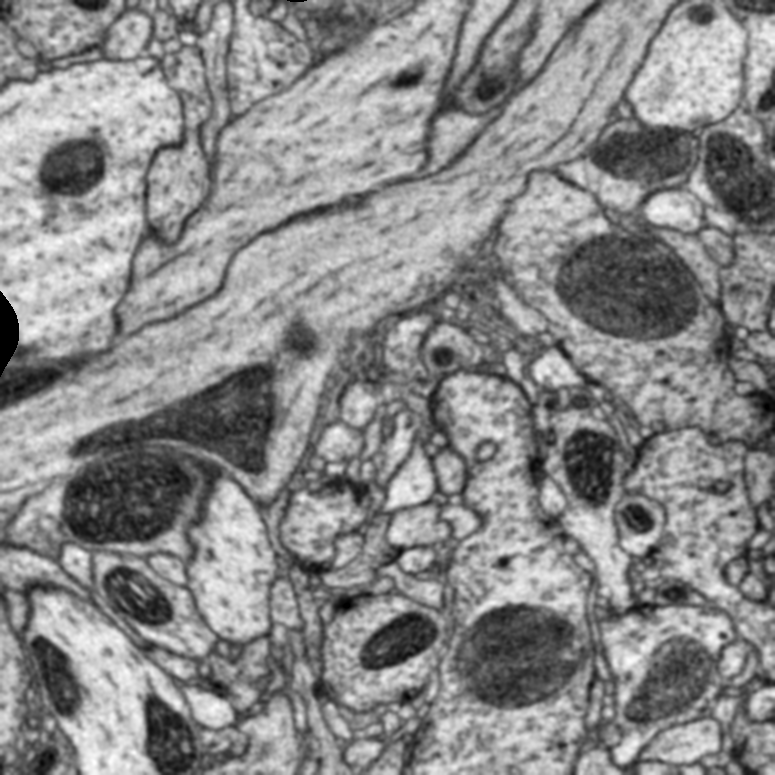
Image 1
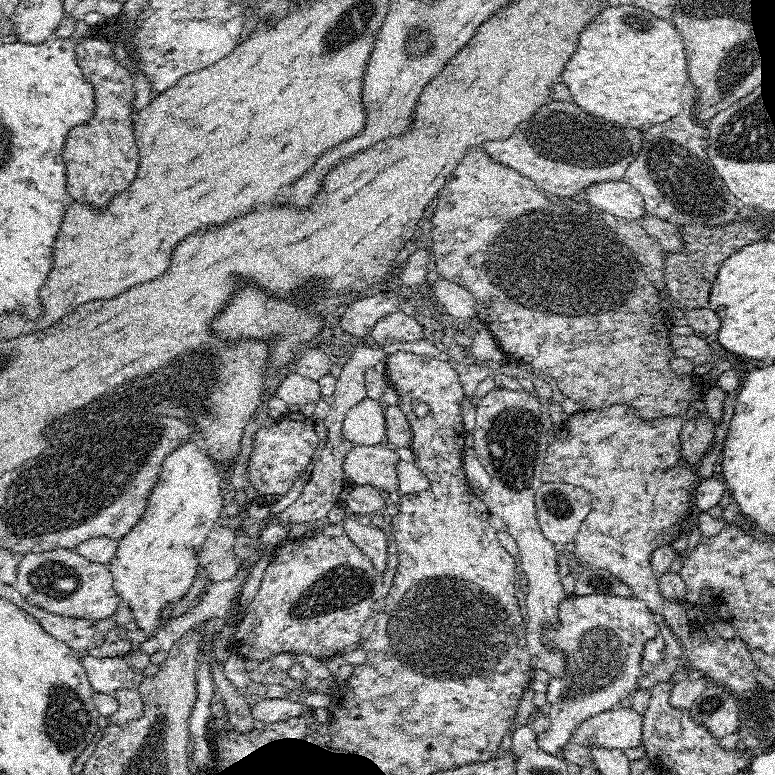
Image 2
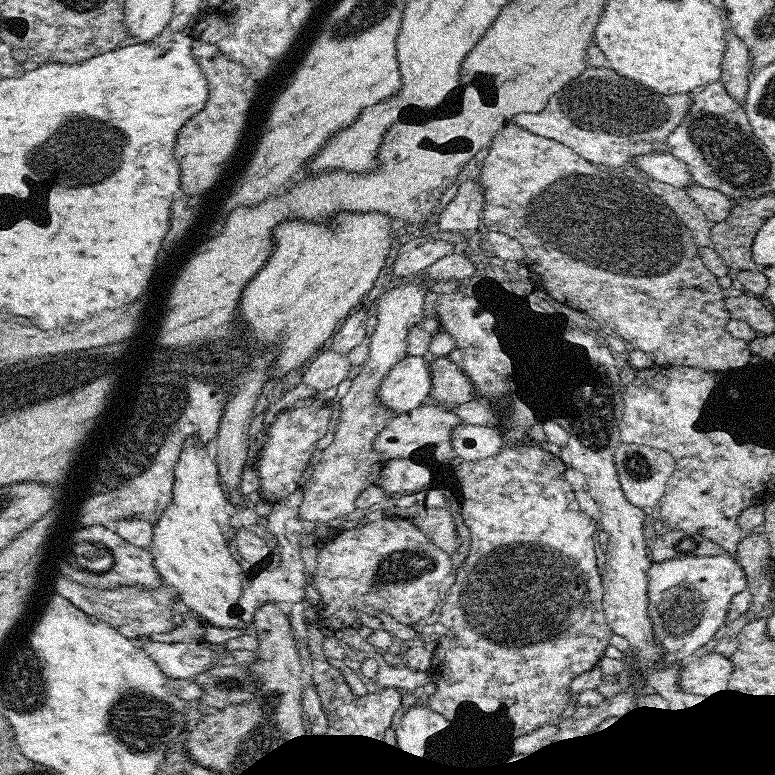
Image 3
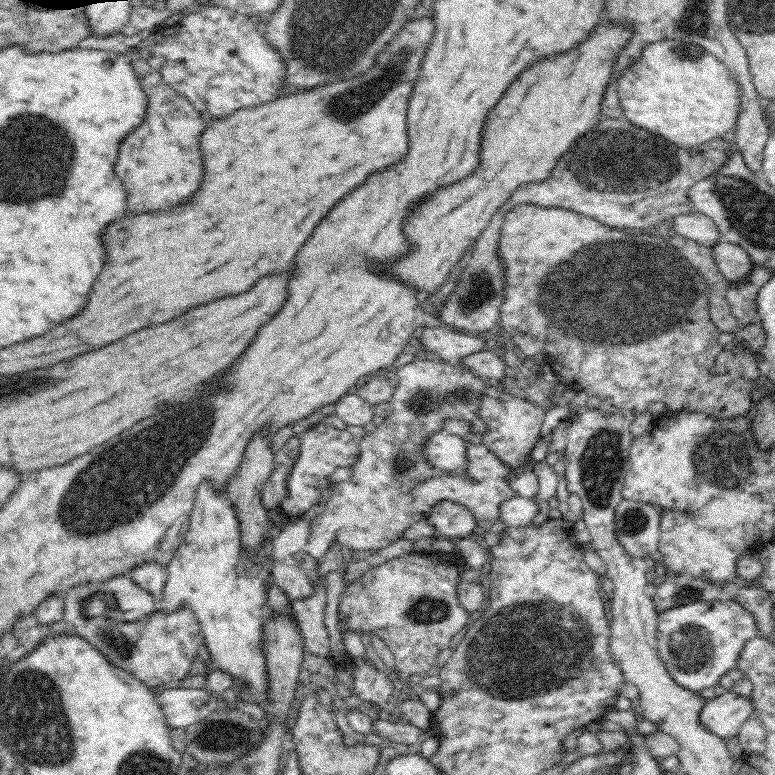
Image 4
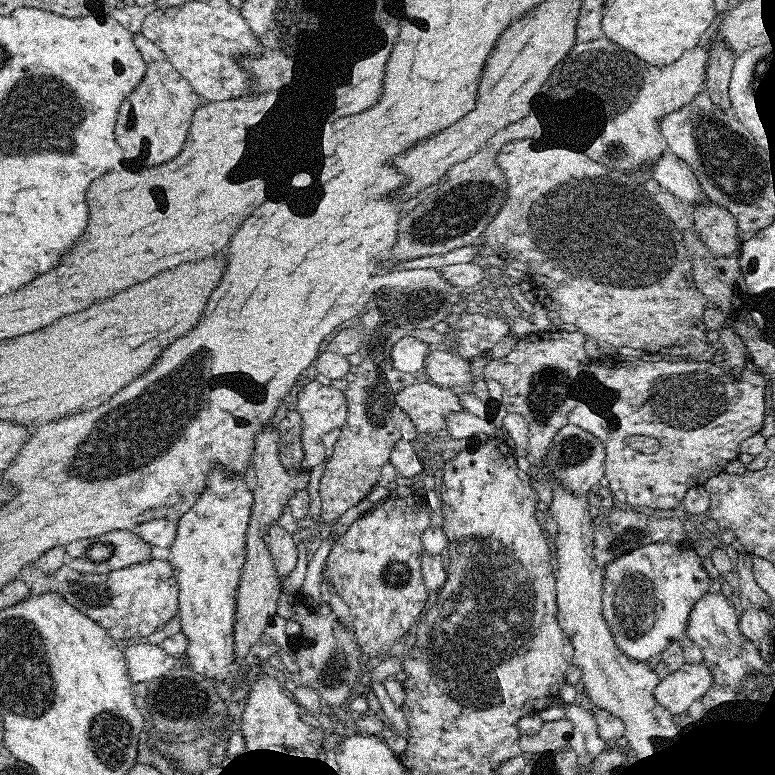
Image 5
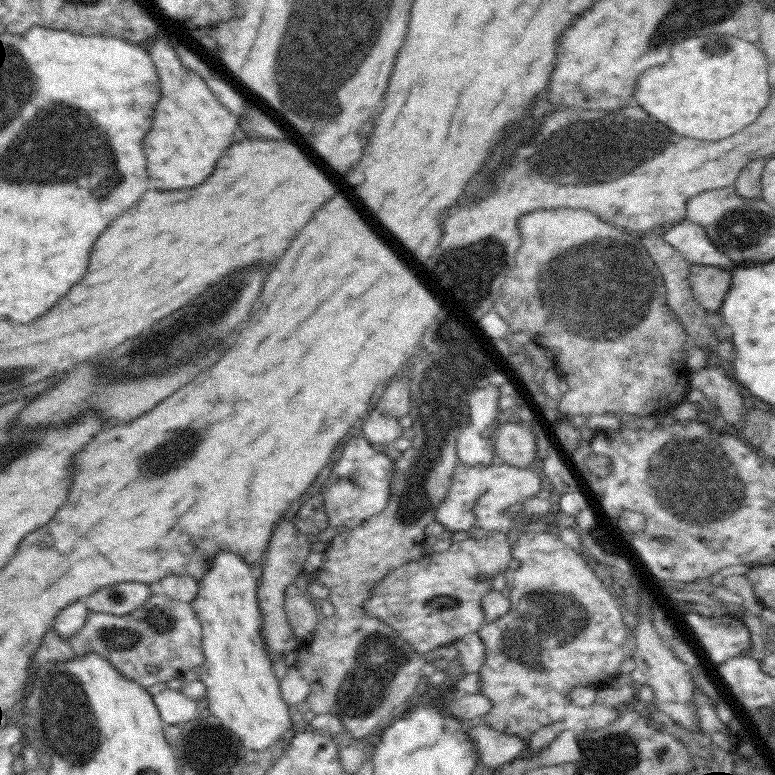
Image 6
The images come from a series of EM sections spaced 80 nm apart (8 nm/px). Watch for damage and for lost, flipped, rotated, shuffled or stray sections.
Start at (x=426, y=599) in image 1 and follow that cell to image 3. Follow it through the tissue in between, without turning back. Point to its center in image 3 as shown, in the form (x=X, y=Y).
(x=435, y=521)

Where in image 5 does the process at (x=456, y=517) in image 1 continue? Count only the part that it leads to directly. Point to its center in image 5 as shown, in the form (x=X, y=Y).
(x=459, y=424)

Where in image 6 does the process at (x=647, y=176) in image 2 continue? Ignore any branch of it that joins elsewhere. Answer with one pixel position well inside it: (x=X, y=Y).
(x=751, y=232)

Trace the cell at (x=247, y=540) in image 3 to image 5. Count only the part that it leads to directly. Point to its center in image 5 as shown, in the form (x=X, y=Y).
(x=284, y=550)

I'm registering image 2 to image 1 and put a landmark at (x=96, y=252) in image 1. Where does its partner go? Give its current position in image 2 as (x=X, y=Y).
(x=16, y=234)

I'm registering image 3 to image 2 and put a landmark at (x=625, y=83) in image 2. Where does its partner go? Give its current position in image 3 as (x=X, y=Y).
(x=661, y=52)

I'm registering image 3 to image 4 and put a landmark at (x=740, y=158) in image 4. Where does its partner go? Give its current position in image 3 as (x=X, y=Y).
(x=724, y=104)

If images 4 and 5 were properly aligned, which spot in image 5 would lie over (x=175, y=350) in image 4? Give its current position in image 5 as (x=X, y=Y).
(x=152, y=314)

